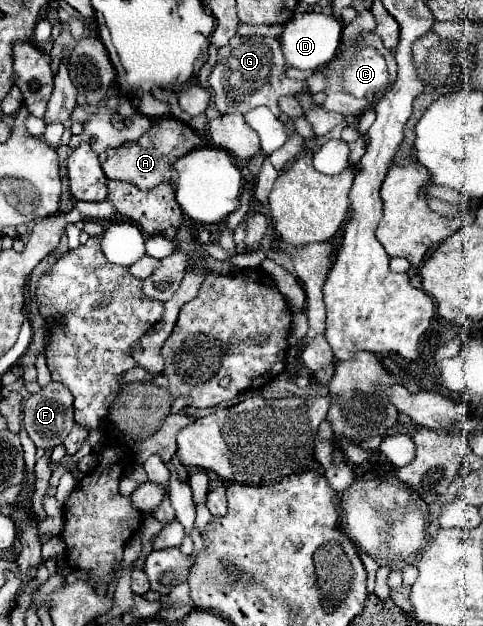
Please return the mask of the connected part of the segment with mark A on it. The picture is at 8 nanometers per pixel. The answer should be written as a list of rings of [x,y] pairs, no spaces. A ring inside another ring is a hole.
[[[160,118],[152,126],[152,130],[146,132],[138,142],[130,142],[120,148],[108,150],[102,168],[104,174],[112,180],[126,180],[134,182],[140,188],[150,188],[162,180],[170,180],[172,164],[198,146],[202,146],[202,136],[194,132],[186,122],[180,122],[176,118]]]

